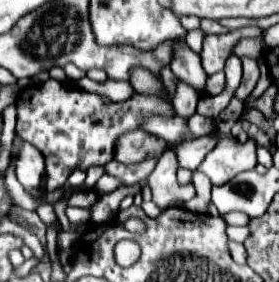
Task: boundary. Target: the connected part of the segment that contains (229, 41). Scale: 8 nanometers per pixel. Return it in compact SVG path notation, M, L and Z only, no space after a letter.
M247 26L235 32L227 32L227 34L219 34L219 36L205 36L203 40L203 52L201 52L201 60L203 60L203 68L207 74L215 74L219 70L223 70L225 60L231 56L233 46L237 44L237 40L241 38L249 38L249 36L259 36L263 30L259 26Z

